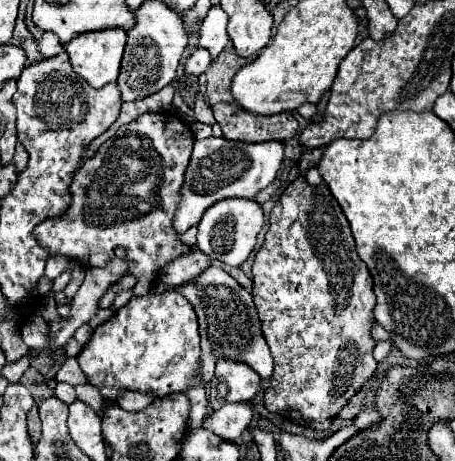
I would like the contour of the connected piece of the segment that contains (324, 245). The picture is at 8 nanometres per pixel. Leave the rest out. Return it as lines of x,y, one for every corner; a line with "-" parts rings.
297,177
293,185
289,185
285,189
285,193
279,197
277,205
271,209
269,213
269,231
265,233
265,241
263,247
257,251
255,261
253,261
253,301
263,325
263,337
271,349
275,367
273,367
273,375
271,375
271,383
263,395
263,403
265,409
283,417
289,417
291,421
303,425
303,419
307,421
309,427
317,429
317,431
327,431
331,427
331,421
341,413
341,409
349,403
349,399
363,387
365,381
369,381
377,369
377,361
373,359
373,347
375,347
375,339
371,337
371,327
375,323
373,317
373,307
375,307
375,293
373,293
373,279
371,273
367,271
367,265
359,259
357,251
355,251
355,241
349,229
349,221
343,215
339,203
335,201
335,197
331,195
331,191
327,189
325,183
321,183
319,187
311,187
303,177

